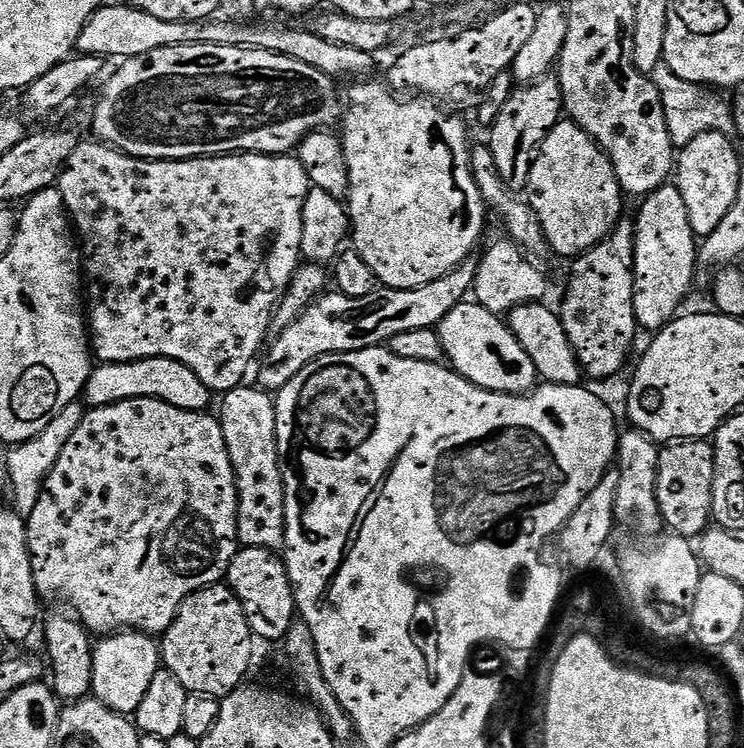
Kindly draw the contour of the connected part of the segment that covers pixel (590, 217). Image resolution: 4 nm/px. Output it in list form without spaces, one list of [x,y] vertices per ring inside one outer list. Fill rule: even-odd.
[[[571,122],[556,124],[540,143],[540,150],[532,161],[526,195],[529,196],[527,199],[535,212],[535,218],[544,231],[547,247],[552,252],[554,250],[558,255],[569,258],[584,255],[614,231],[622,219],[620,211],[624,208],[625,200],[620,180],[616,176],[614,166],[608,161],[608,156],[581,128]]]

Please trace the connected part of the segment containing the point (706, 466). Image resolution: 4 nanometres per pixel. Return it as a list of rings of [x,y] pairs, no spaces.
[[[677,440],[660,448],[658,474],[656,475],[656,501],[660,507],[660,519],[673,533],[687,538],[699,538],[709,531],[713,523],[712,495],[716,477],[716,450],[708,440]]]

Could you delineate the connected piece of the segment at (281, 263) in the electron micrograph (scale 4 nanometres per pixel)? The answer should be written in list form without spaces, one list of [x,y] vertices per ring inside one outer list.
[[[88,138],[85,144],[84,141],[77,143],[74,154],[70,154],[70,158],[64,163],[64,169],[60,171],[58,187],[64,199],[64,206],[67,208],[68,215],[74,225],[75,235],[82,245],[82,276],[86,281],[86,320],[90,325],[90,347],[95,359],[106,364],[129,364],[131,360],[148,360],[152,356],[161,356],[162,358],[170,358],[171,360],[182,362],[182,366],[190,366],[190,370],[194,370],[194,374],[198,374],[198,378],[202,378],[202,382],[207,386],[209,392],[213,394],[223,394],[241,387],[245,383],[244,375],[247,374],[248,367],[252,364],[252,359],[256,355],[258,355],[257,357],[261,355],[262,348],[260,350],[260,346],[268,334],[268,327],[270,329],[273,327],[276,306],[280,303],[285,292],[287,292],[288,286],[292,281],[292,275],[302,264],[300,243],[302,242],[303,202],[307,198],[310,189],[306,170],[302,170],[302,162],[297,160],[295,155],[292,154],[264,156],[261,152],[238,152],[231,156],[198,156],[195,160],[139,160],[133,156],[127,156],[125,152],[120,152],[117,148]]]

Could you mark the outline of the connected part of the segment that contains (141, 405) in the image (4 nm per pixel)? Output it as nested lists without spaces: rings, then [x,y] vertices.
[[[154,398],[123,400],[101,408],[89,407],[85,411],[81,424],[66,442],[61,456],[44,480],[44,488],[40,492],[37,505],[26,519],[34,586],[41,601],[48,602],[55,596],[65,600],[73,608],[71,611],[80,623],[92,634],[111,634],[121,630],[163,634],[174,622],[185,598],[212,584],[221,583],[227,577],[230,562],[238,551],[238,490],[222,426],[215,415],[208,415],[207,411],[178,410],[178,406],[170,406]]]

